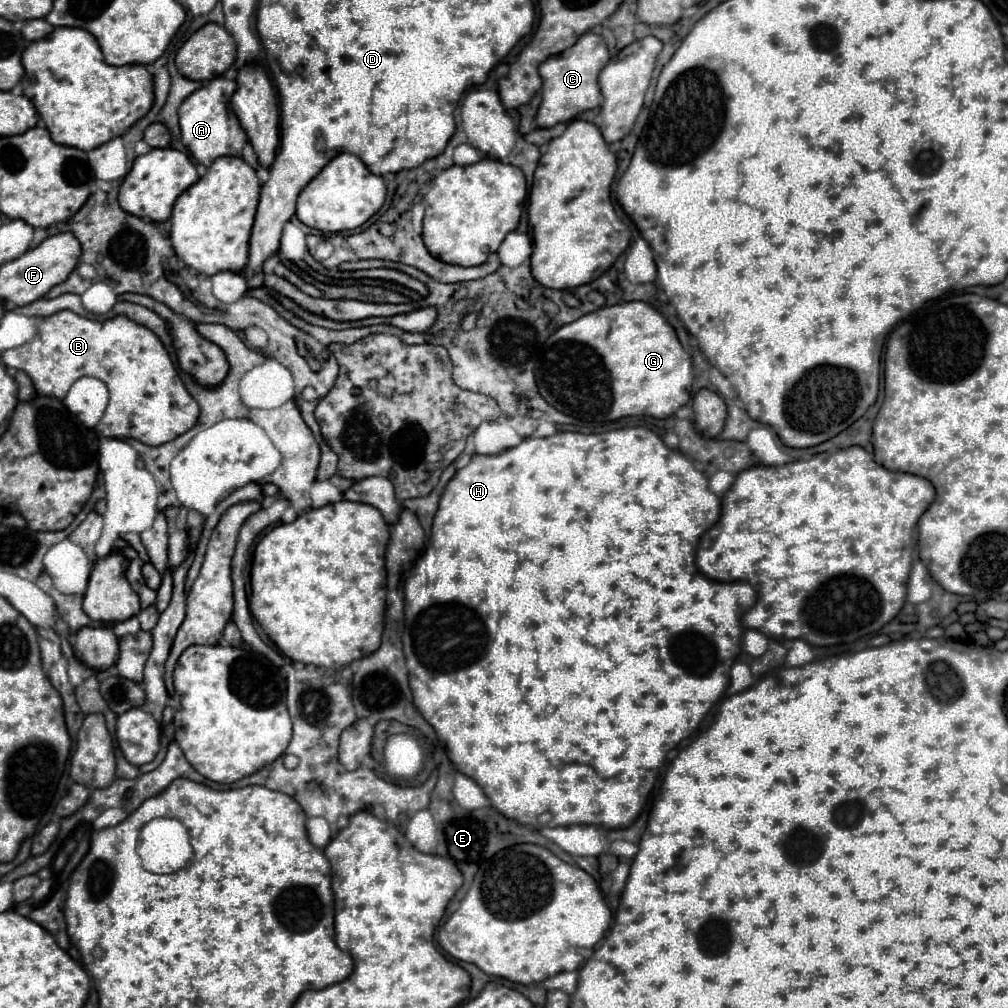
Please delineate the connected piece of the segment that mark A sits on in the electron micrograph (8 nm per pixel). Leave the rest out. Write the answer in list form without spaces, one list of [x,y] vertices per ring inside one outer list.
[[[221,76],[213,78],[207,86],[195,90],[189,98],[185,98],[185,102],[179,108],[181,142],[191,152],[193,160],[203,166],[213,164],[213,160],[217,160],[221,156],[239,156],[247,142],[247,134],[241,128],[239,120],[233,114],[231,104],[229,104],[235,88],[237,88],[237,84],[233,80],[227,80]]]

